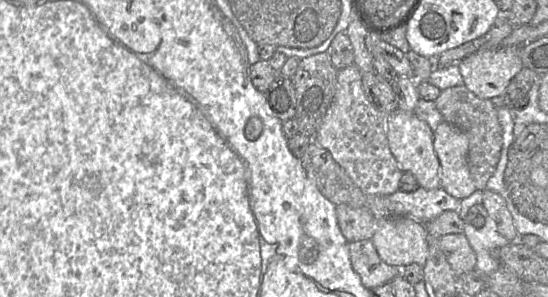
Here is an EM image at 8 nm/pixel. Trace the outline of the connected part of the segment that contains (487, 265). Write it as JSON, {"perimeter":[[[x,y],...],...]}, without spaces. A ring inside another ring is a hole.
{"perimeter":[[[482,204],[470,207],[463,219],[463,227],[464,235],[476,255],[476,269],[490,276],[502,266],[499,250],[510,244],[510,241],[498,232],[495,222]],[[479,215],[484,217],[485,224],[482,228],[475,228],[470,222]]]}

